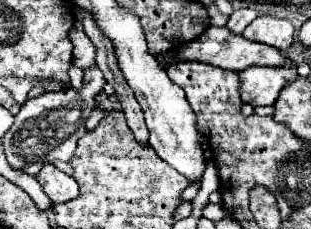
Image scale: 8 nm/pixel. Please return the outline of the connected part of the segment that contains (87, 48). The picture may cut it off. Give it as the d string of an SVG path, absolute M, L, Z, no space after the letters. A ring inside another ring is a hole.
M81 23L73 25L69 39L73 43L73 65L77 65L81 69L95 65L95 47L93 47L91 39L87 37L87 33L83 31Z

